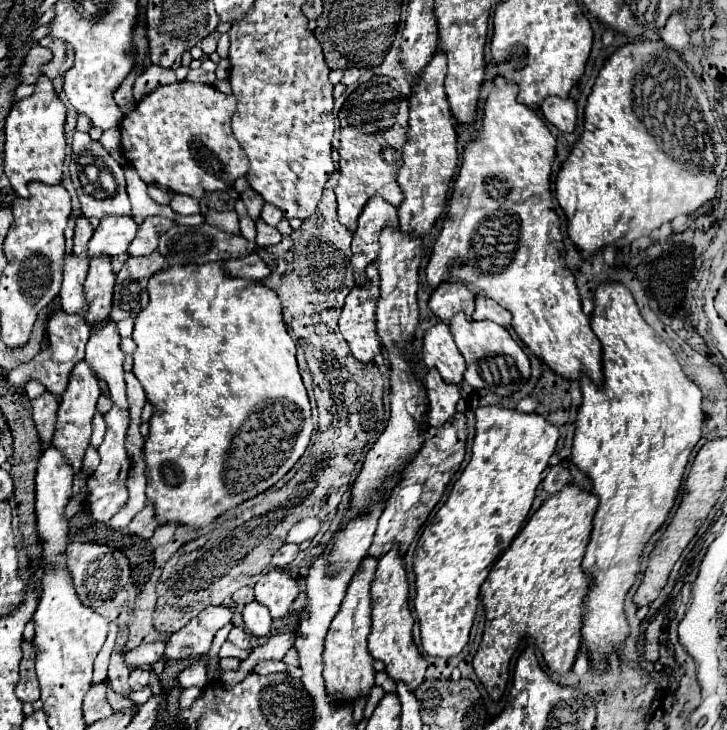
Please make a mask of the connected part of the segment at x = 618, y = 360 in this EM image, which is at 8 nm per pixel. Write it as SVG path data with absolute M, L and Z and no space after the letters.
M604 281L594 293L594 313L590 315L592 331L602 343L602 387L596 385L588 375L580 375L582 405L578 409L572 461L592 479L592 493L598 495L600 503L594 515L594 529L582 569L592 575L590 593L586 597L582 639L588 653L598 653L606 659L610 649L620 649L630 627L624 615L624 597L632 587L640 569L640 555L650 535L666 521L668 511L678 495L682 475L688 457L702 437L702 393L686 377L676 355L658 337L658 333L642 319L636 301L626 285L618 281Z

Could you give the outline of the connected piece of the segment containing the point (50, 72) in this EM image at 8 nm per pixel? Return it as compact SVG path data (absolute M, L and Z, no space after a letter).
M44 37L44 39L40 39L38 43L44 45L44 47L48 47L48 49L52 49L52 55L54 55L50 63L42 65L42 73L44 73L48 79L60 77L60 75L64 75L64 73L72 67L74 57L72 57L72 53L68 51L68 47L66 47L64 43L60 43L60 41L54 39L54 37Z

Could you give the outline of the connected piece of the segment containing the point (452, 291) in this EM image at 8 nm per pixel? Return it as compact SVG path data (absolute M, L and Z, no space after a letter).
M440 283L436 287L436 291L430 295L430 309L442 321L450 321L458 311L464 311L466 317L470 319L472 313L474 313L474 297L476 295L466 285L462 285L462 283Z

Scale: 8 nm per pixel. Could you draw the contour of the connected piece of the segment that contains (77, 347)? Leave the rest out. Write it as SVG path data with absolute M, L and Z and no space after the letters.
M62 309L54 310L47 321L47 335L50 345L48 349L40 351L30 363L18 365L16 369L6 373L6 379L12 385L22 385L28 381L40 381L50 393L64 393L68 385L68 377L72 367L84 357L84 347L90 337L90 325L76 315L66 315Z

